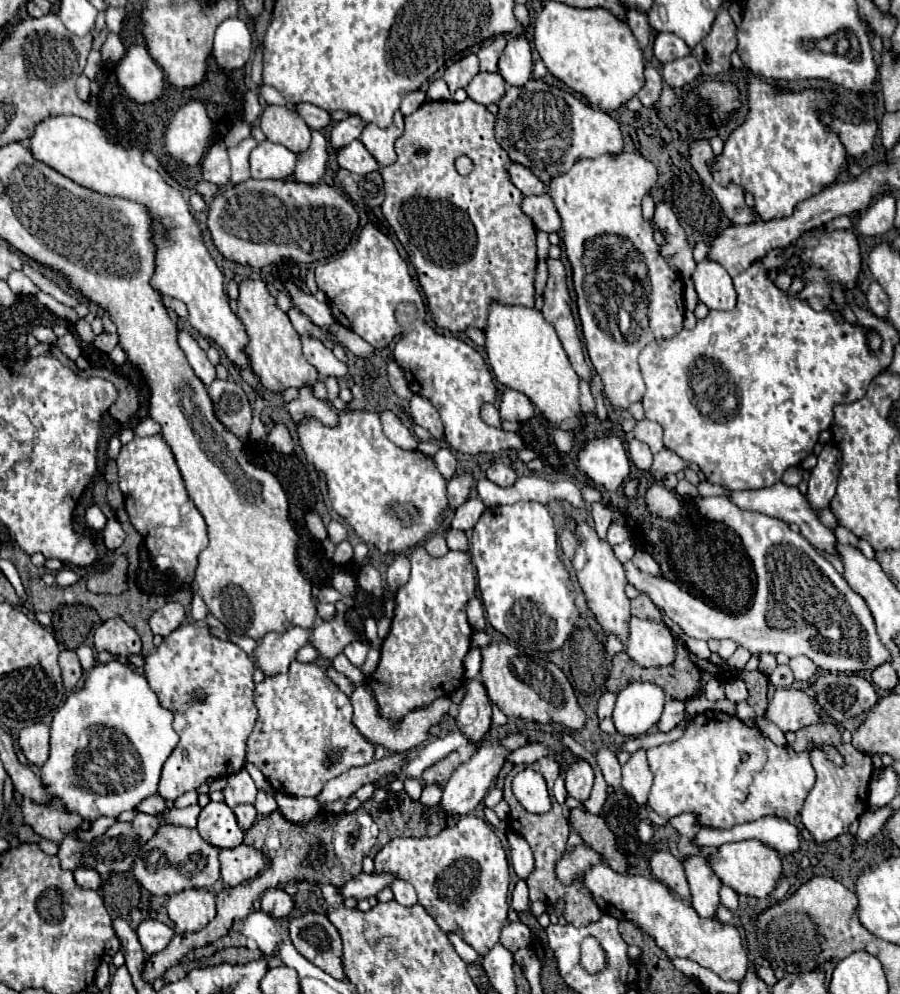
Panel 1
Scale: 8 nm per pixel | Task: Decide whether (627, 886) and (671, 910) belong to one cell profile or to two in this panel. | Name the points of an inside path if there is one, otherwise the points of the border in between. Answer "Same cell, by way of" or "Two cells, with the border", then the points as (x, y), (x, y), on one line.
Same cell, by way of (638, 910), (667, 910)

